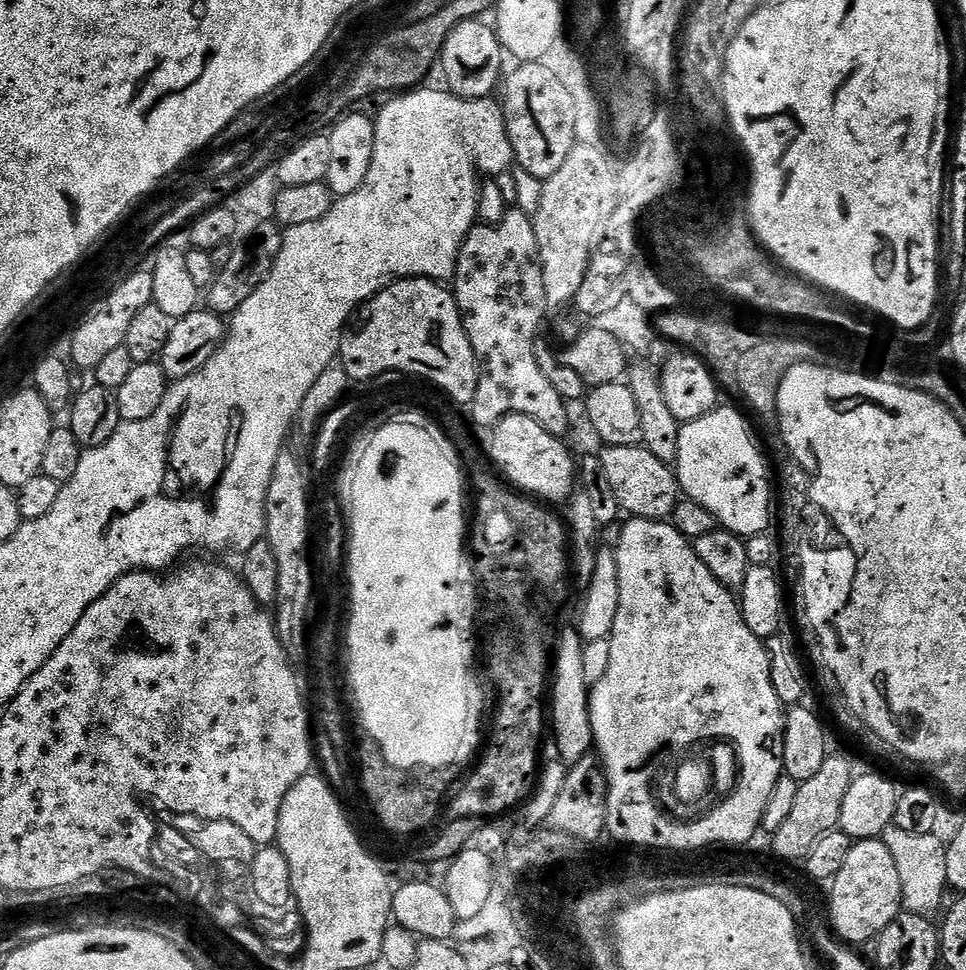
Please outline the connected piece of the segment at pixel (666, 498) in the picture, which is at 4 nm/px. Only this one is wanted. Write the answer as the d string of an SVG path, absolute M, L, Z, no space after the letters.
M608 446L603 451L598 456L601 472L606 476L621 509L629 517L638 520L667 521L678 499L675 471L654 458L654 454L650 454L650 450L643 446Z

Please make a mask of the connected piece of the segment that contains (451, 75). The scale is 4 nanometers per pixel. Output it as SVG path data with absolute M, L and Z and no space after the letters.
M477 18L462 22L446 38L446 46L440 51L439 67L444 67L444 80L447 91L463 100L483 100L491 97L497 91L505 71L506 53L496 37L495 27L491 23L483 24L483 19Z

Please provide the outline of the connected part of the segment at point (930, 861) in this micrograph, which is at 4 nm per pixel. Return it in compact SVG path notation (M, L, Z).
M894 826L884 831L883 842L898 868L903 911L932 918L944 900L944 890L949 887L946 876L947 850L945 841L940 841L938 837L936 832L910 834Z

